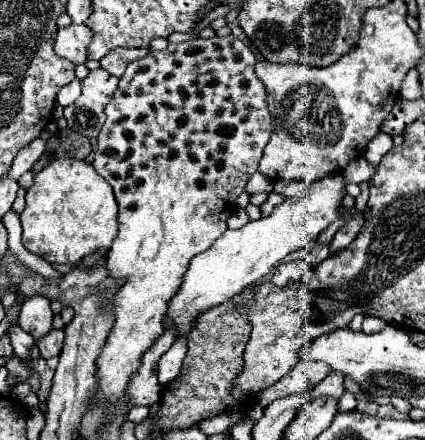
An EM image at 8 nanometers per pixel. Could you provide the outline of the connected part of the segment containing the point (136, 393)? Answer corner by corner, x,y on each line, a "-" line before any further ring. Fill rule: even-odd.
167,327
167,331
157,339
157,343
143,355
143,363
127,387
133,405
153,405
161,399
163,387
157,381
157,363
175,341
177,327

